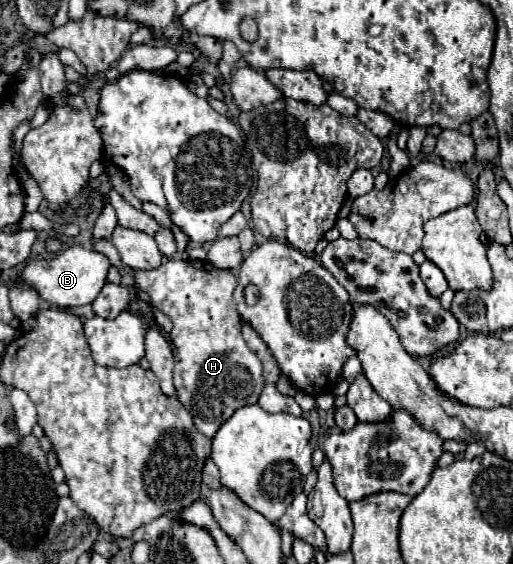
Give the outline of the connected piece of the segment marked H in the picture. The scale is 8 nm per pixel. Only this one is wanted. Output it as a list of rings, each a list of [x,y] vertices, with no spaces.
[[[93,239],[93,249],[103,253],[113,267],[119,269],[121,277],[133,275],[135,287],[145,291],[151,297],[153,307],[163,311],[171,321],[173,321],[173,331],[171,331],[171,341],[175,345],[177,361],[175,361],[175,371],[173,371],[173,385],[177,389],[177,399],[185,405],[185,409],[191,413],[195,427],[209,439],[215,437],[219,427],[239,409],[245,405],[257,403],[261,389],[265,385],[263,377],[263,365],[259,357],[249,349],[245,339],[241,337],[241,317],[237,313],[235,301],[233,301],[233,291],[237,287],[237,277],[231,271],[221,271],[209,265],[207,261],[191,261],[191,259],[181,259],[173,257],[165,261],[157,269],[149,271],[139,271],[131,269],[125,263],[121,263],[119,253],[111,239]]]

